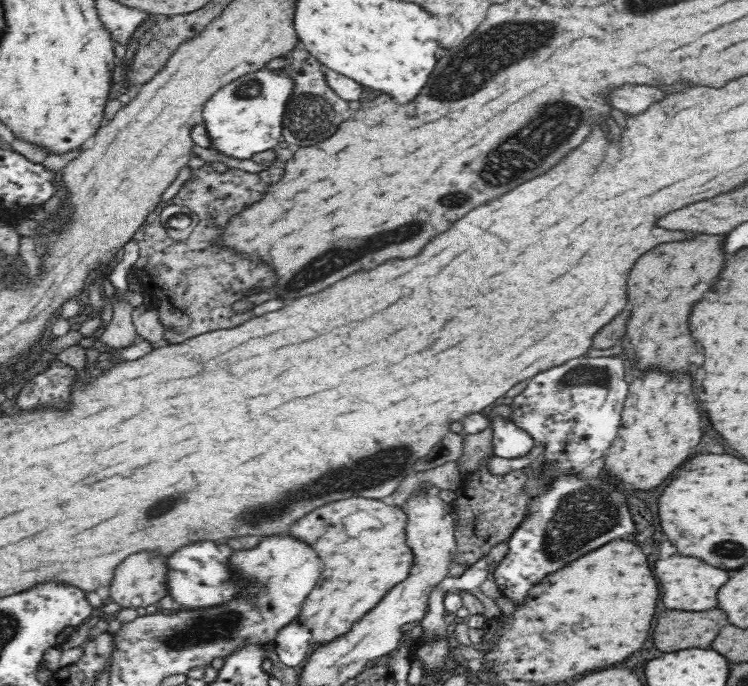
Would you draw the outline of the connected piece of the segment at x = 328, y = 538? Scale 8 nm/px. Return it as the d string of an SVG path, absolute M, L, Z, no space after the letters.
M354 496L328 502L290 526L294 538L316 548L324 568L318 586L308 594L298 616L312 630L313 646L348 632L362 614L372 610L398 582L410 576L414 552L406 544L406 518L403 507Z

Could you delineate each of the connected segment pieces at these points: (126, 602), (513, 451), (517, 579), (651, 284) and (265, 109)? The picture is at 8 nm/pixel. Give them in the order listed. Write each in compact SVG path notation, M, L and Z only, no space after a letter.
M150 554L130 556L114 572L109 600L123 608L148 608L167 595L166 567Z
M494 418L493 428L495 456L518 460L518 458L526 458L530 454L530 450L534 450L537 446L534 437L516 425L514 421Z
M553 470L545 472L545 476L550 476L545 480L545 486L536 496L531 498L527 505L527 515L522 522L511 532L506 543L508 550L502 560L494 570L493 580L501 596L508 598L515 608L522 608L526 604L528 592L536 586L536 582L542 582L542 578L562 570L570 562L578 560L580 556L616 540L624 538L628 534L634 534L636 524L628 506L628 496L622 492L622 488L606 478L606 476L590 476L585 478L580 473L558 473L553 474Z
M696 234L690 240L662 244L644 254L630 272L630 304L632 318L628 322L628 334L638 358L631 364L634 370L662 366L668 370L680 370L696 354L696 342L690 332L690 312L706 292L714 290L716 280L724 268L726 236Z
M267 67L244 74L219 88L203 108L210 147L230 157L248 159L251 154L273 150L282 141L283 118L294 94L294 79L283 68Z

